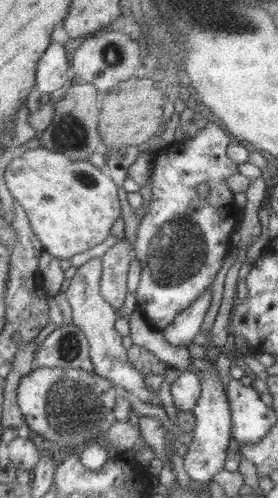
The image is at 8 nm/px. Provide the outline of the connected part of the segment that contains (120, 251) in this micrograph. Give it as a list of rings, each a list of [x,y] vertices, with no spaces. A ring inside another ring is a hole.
[[[125,235],[101,257],[103,261],[101,294],[117,311],[127,298],[127,277],[133,259],[135,254],[131,252],[129,239]]]

